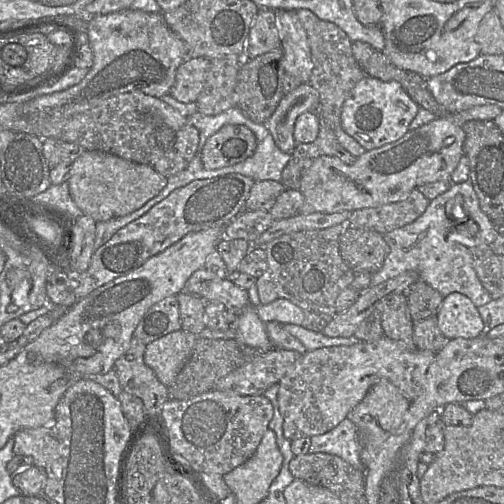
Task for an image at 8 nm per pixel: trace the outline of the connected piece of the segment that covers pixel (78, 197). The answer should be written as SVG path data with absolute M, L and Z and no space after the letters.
M85 150L71 164L67 183L73 201L83 214L95 222L103 222L141 208L161 192L167 184L167 178L148 165L99 150Z

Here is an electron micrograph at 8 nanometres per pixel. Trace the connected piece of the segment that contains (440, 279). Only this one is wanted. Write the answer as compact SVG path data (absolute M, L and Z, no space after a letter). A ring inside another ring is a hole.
M470 179L463 183L452 183L447 191L429 202L425 212L416 220L403 227L383 234L384 240L390 248L390 252L386 256L381 269L372 274L371 285L378 285L407 271L415 271L419 275L419 280L429 284L443 297L457 292L468 297L477 308L483 306L489 303L492 300L492 297L483 287L475 272L474 258L471 251L480 245L489 246L497 238L498 233L499 229L497 226L481 210L479 199ZM457 195L462 196L461 204L463 205L465 215L467 215L470 219L473 219L479 226L479 232L476 236L471 236L468 233L465 223L457 225L454 223L452 216L450 219L446 214L446 203Z

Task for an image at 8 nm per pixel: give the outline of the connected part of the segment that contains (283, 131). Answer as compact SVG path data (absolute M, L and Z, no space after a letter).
M301 83L282 97L267 121L269 132L280 150L293 153L296 145L293 135L296 119L310 111L311 107L317 107L319 100L319 92L309 83Z

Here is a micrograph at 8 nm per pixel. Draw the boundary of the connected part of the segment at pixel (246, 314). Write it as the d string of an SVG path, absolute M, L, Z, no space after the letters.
M252 305L246 306L230 326L235 329L235 340L242 344L258 350L275 348L269 340L265 323L257 315L256 307Z

